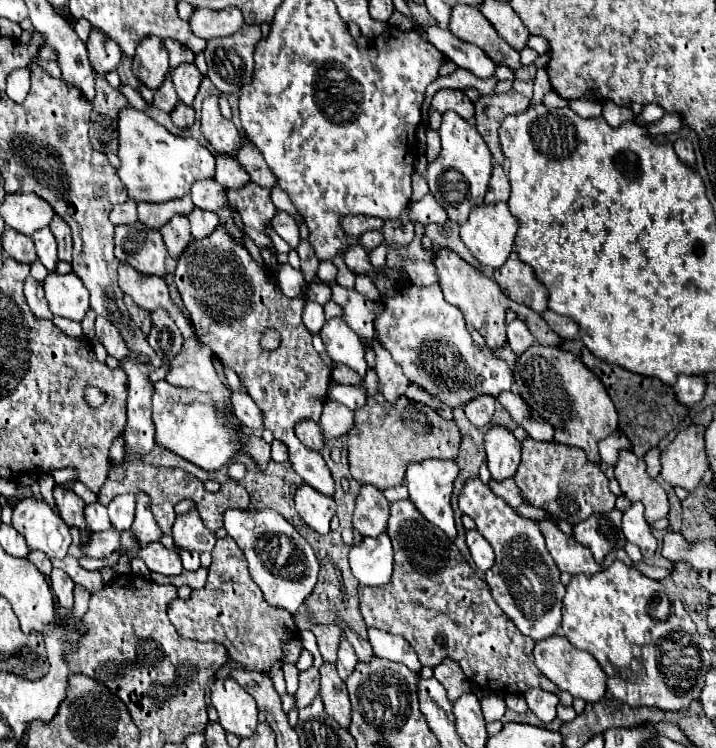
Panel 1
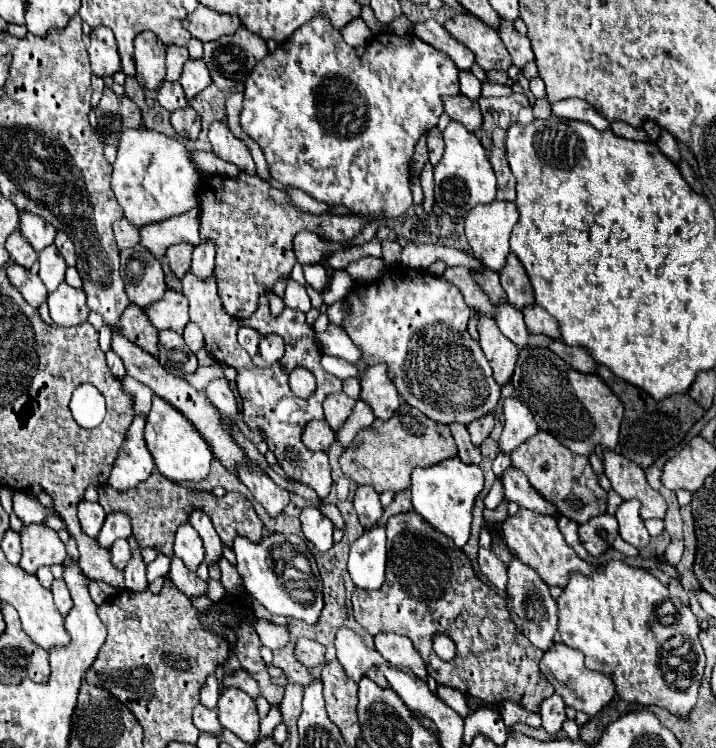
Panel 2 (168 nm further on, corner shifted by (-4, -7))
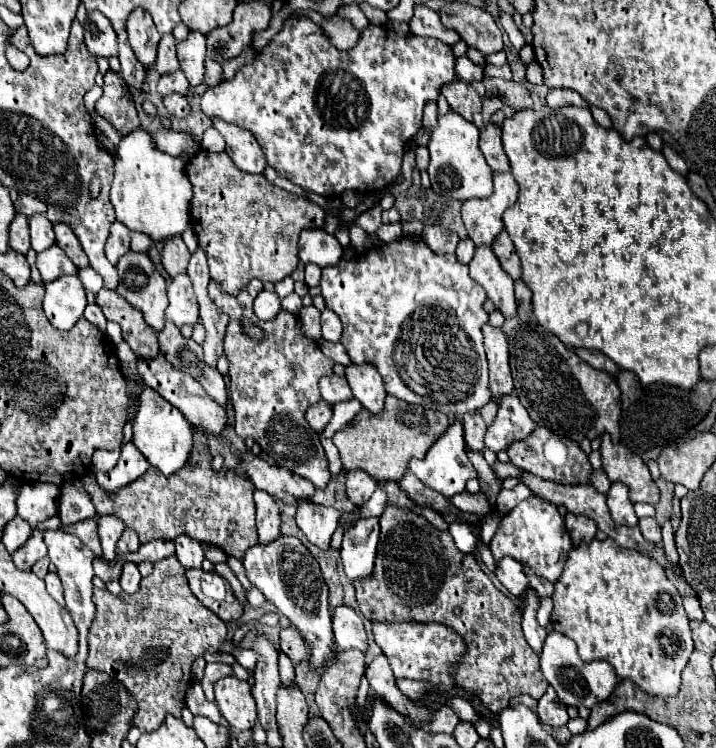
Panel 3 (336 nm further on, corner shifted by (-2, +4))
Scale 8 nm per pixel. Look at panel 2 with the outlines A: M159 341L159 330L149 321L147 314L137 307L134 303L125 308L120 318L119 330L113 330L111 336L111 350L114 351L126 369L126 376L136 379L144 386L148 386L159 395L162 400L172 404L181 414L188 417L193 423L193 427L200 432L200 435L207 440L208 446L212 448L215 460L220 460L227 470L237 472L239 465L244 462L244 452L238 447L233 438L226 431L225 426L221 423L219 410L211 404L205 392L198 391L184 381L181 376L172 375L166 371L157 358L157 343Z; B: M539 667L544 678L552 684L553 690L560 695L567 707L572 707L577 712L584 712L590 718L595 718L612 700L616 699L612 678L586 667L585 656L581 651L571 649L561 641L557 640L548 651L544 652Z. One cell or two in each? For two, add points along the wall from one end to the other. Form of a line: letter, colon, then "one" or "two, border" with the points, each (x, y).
A: two, border (118, 332), (137, 345), (156, 356)
B: one

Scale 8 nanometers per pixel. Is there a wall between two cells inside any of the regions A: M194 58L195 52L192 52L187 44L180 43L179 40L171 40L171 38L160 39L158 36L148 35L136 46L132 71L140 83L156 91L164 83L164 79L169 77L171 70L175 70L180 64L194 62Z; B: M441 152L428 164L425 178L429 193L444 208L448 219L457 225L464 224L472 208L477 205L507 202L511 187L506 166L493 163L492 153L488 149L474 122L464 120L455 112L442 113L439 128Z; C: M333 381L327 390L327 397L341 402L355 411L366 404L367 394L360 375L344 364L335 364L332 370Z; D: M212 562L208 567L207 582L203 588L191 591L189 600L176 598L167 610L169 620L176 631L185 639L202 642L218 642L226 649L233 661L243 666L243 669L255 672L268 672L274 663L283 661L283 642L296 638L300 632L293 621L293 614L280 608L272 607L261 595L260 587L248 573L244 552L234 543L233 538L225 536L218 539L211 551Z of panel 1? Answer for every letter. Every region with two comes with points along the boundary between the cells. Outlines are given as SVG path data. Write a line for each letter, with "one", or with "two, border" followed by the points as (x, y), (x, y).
A: two, border (163, 39), (162, 45), (167, 51), (168, 64), (171, 69)
B: two, border (493, 163), (483, 199), (484, 202)
C: two, border (332, 382), (343, 384), (362, 383)
D: one

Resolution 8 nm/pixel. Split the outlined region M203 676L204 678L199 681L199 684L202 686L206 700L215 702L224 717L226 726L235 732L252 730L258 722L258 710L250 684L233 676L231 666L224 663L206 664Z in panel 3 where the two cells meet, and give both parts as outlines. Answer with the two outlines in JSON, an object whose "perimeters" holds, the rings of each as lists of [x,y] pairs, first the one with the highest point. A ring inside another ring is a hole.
{"perimeters":[[[[209,663],[204,668],[204,678],[199,681],[204,691],[206,700],[209,702],[215,702],[215,695],[213,692],[213,686],[215,682],[224,678],[225,676],[233,675],[232,668],[229,664]]],[[[225,676],[213,686],[215,704],[231,731],[252,730],[258,722],[258,710],[247,681]]]]}

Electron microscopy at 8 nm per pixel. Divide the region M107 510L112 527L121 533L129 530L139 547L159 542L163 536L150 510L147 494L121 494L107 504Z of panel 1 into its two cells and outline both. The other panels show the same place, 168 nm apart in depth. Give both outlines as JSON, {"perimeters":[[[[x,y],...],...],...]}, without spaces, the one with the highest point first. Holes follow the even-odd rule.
{"perimeters":[[[[140,492],[135,495],[135,517],[129,532],[133,539],[137,540],[139,547],[147,546],[152,542],[159,542],[163,536],[159,526],[155,522],[152,511],[150,510],[150,497]]],[[[121,494],[107,504],[109,523],[118,532],[130,529],[135,517],[135,495]]]]}

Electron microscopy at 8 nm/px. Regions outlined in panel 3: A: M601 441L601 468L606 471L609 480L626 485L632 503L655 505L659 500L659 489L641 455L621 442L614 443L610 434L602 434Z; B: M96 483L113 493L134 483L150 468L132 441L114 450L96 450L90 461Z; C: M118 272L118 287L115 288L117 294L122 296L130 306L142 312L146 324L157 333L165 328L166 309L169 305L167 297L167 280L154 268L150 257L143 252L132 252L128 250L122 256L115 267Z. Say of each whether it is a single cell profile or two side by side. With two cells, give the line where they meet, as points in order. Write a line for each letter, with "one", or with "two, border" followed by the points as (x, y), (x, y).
A: one
B: two, border (121, 447), (117, 461), (110, 469), (106, 471), (99, 470), (94, 473)
C: one

